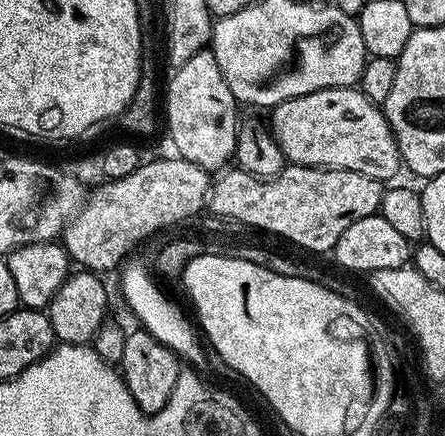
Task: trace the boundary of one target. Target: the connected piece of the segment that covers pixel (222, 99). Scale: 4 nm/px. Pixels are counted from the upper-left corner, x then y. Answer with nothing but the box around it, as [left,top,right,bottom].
[164,50,240,170]

